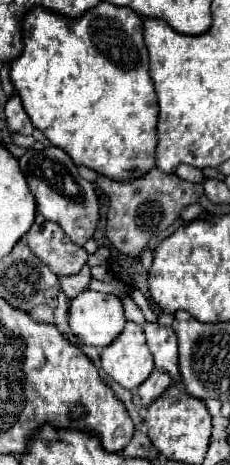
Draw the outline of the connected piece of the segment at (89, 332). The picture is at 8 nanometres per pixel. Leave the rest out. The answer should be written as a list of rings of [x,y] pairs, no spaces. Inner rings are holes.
[[[91,289],[71,299],[69,327],[85,345],[105,347],[123,331],[125,315],[117,295],[105,295]]]

